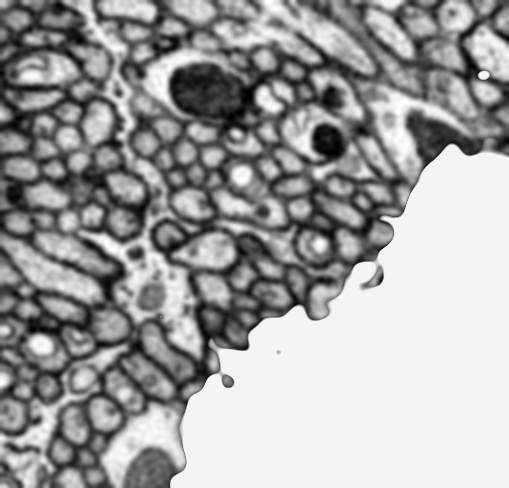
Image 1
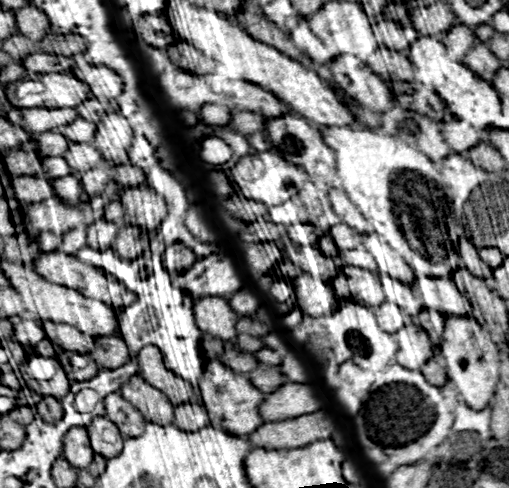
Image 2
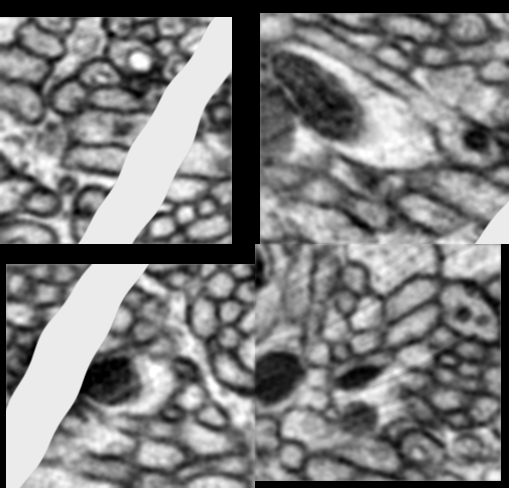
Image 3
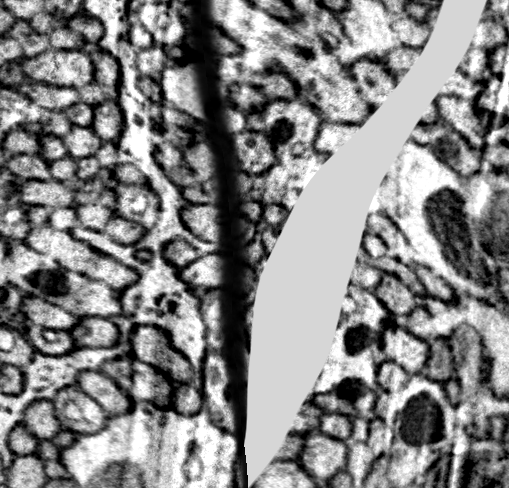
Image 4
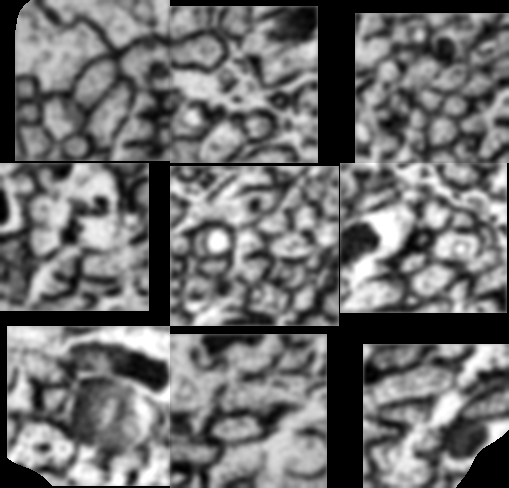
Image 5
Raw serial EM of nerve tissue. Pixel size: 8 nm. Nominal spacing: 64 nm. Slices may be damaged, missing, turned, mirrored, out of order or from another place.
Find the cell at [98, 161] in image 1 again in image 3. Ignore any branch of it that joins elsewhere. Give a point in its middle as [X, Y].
[178, 278]

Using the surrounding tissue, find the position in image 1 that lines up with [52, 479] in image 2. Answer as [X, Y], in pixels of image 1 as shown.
[51, 456]

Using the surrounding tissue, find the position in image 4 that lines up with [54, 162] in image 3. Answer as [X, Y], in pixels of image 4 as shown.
[143, 281]

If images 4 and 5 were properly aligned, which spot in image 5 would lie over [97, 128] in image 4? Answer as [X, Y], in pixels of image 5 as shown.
[445, 149]

